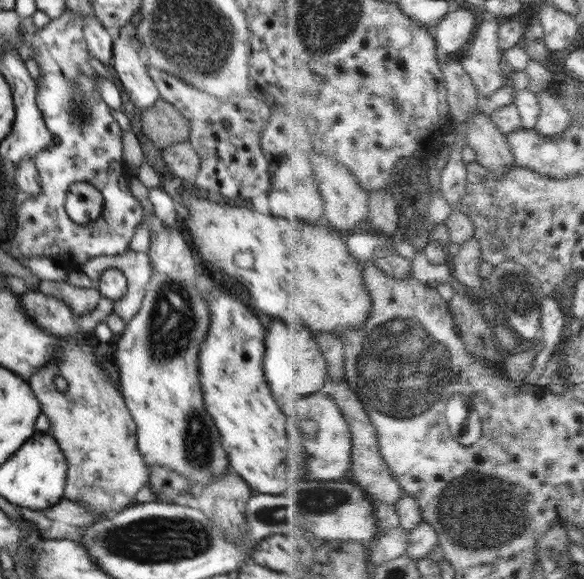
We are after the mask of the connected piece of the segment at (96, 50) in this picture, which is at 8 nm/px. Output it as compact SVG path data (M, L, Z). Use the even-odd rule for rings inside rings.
M85 16L83 33L89 51L106 68L113 61L113 40L103 24L95 16Z

